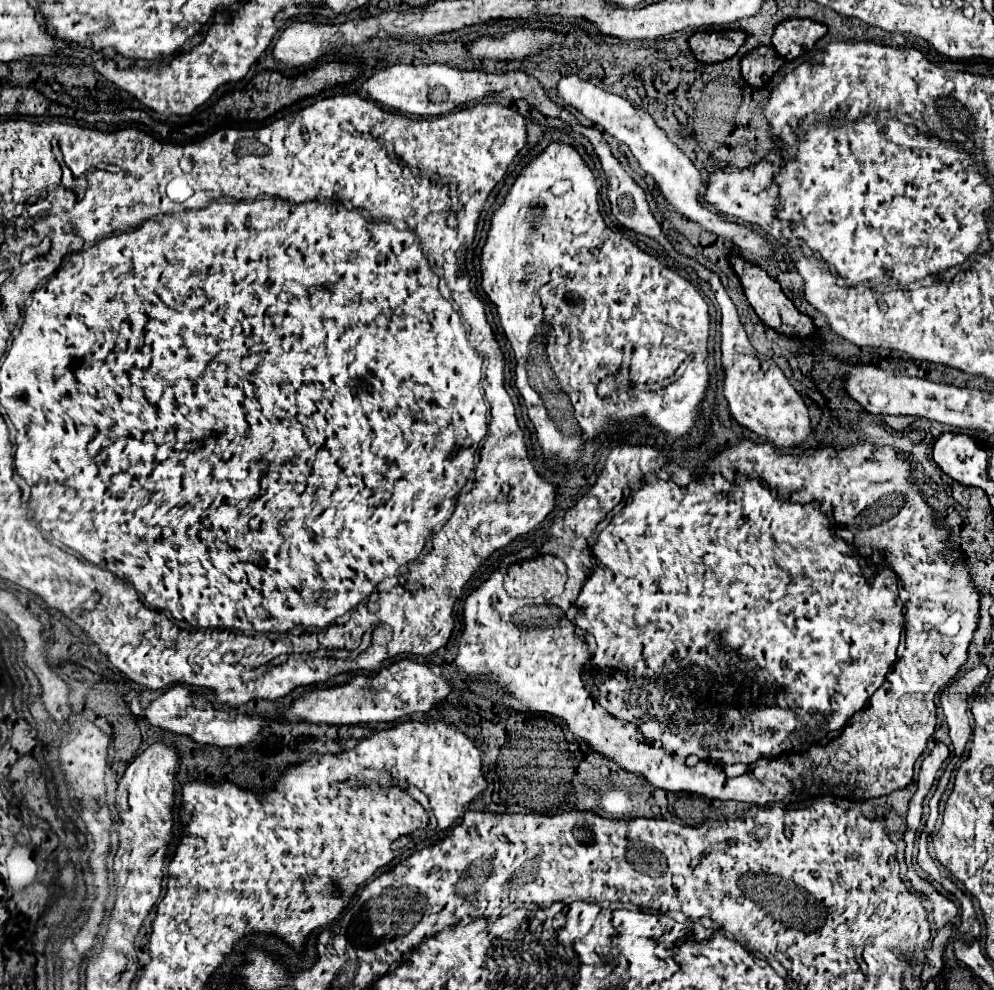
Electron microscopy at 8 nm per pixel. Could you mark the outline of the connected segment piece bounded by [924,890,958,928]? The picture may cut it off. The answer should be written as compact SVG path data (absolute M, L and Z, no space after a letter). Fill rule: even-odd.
M928 890L924 894L926 902L930 904L932 910L932 920L936 924L936 928L942 928L946 922L950 922L956 916L956 904L952 900L948 900L946 896L942 896L938 890Z

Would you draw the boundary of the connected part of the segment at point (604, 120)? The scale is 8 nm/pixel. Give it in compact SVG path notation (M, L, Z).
M566 76L558 82L558 88L556 88L558 96L564 100L566 106L572 106L576 108L584 118L592 120L594 124L598 124L602 130L606 130L610 136L614 136L618 142L626 144L632 152L632 156L638 160L640 168L644 172L648 172L658 188L662 190L664 198L682 214L686 216L688 220L694 220L698 222L702 228L706 228L708 232L714 232L714 234L720 234L724 238L728 238L736 248L740 248L742 254L752 254L756 260L766 260L766 258L772 258L774 252L770 250L768 242L756 234L750 226L742 226L742 224L732 224L732 222L726 222L724 218L720 218L718 214L706 210L700 202L698 202L698 192L702 190L702 178L700 178L700 172L694 168L694 164L690 162L690 158L686 154L682 154L678 150L678 146L674 142L668 140L668 136L656 126L656 122L652 120L652 116L648 116L644 110L638 110L634 108L628 100L616 96L616 94L610 94L578 76Z

